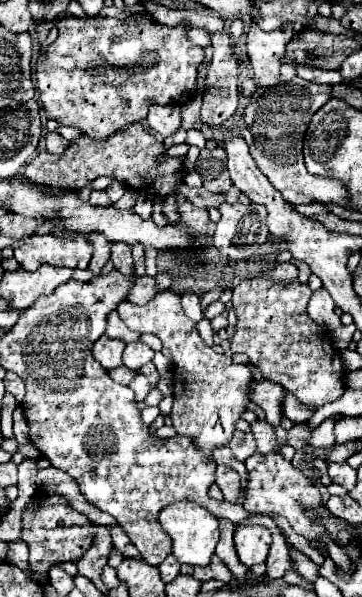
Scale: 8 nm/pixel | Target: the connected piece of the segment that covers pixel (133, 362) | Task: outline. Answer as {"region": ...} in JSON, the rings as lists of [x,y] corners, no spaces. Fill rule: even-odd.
{"region":[[[140,341],[128,343],[126,349],[124,349],[124,365],[132,371],[138,371],[142,365],[150,363],[152,357],[154,357],[154,351]]]}

